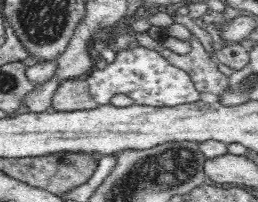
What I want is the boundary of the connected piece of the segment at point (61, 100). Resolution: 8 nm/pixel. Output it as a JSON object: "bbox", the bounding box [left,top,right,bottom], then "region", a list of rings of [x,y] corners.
{"bbox":[53,78,100,112],"region":[[[82,78],[65,81],[55,97],[53,97],[53,111],[71,112],[77,110],[91,110],[100,105],[91,96],[87,81]]]}

